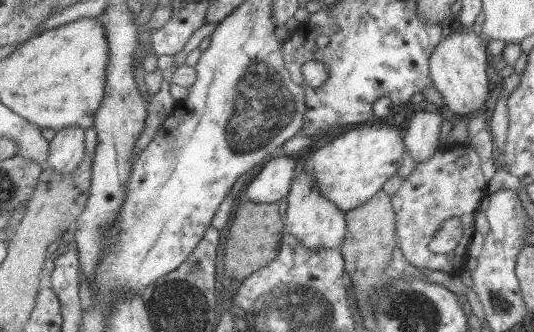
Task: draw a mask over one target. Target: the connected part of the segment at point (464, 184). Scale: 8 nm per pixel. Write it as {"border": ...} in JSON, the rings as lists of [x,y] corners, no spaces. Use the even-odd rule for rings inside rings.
{"border":[[[459,144],[453,148],[440,149],[428,160],[418,163],[415,171],[393,196],[399,217],[400,248],[413,269],[441,270],[450,274],[455,274],[454,270],[458,268],[462,269],[468,244],[474,235],[474,212],[481,206],[481,200],[488,196],[489,182],[483,176],[480,163],[478,151],[470,145]],[[460,157],[466,157],[468,164],[458,165],[456,160]],[[450,218],[458,218],[462,222],[463,238],[449,254],[435,254],[428,249],[428,244],[441,225]]]}

